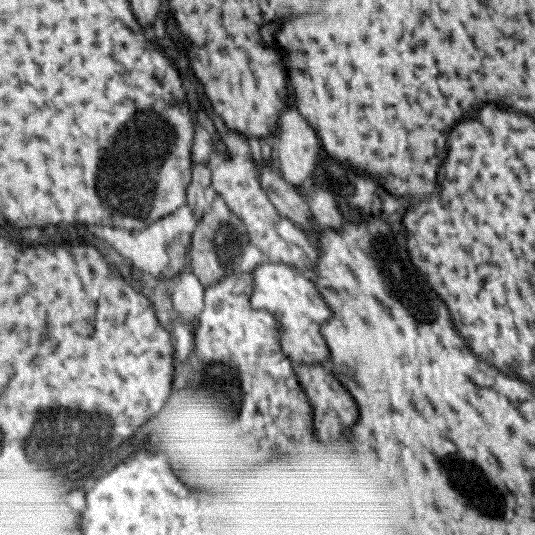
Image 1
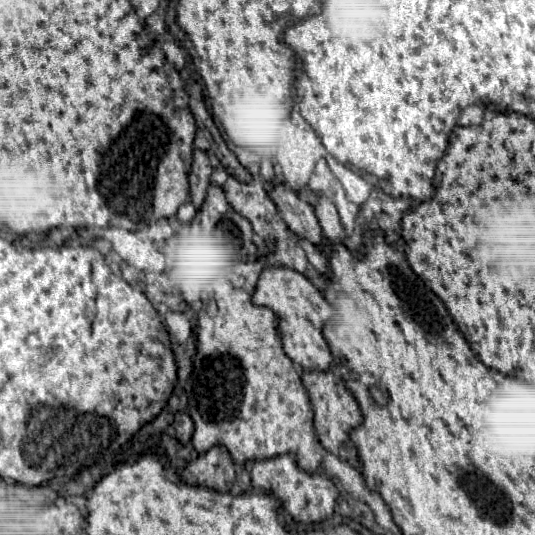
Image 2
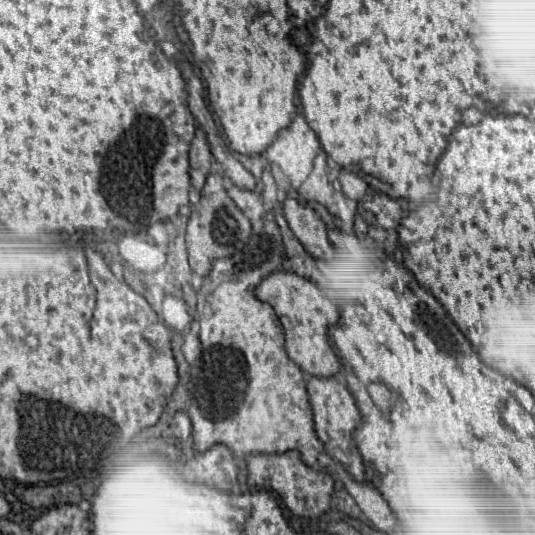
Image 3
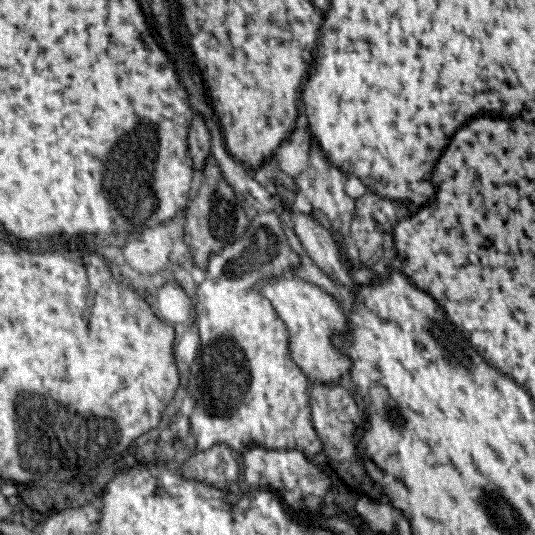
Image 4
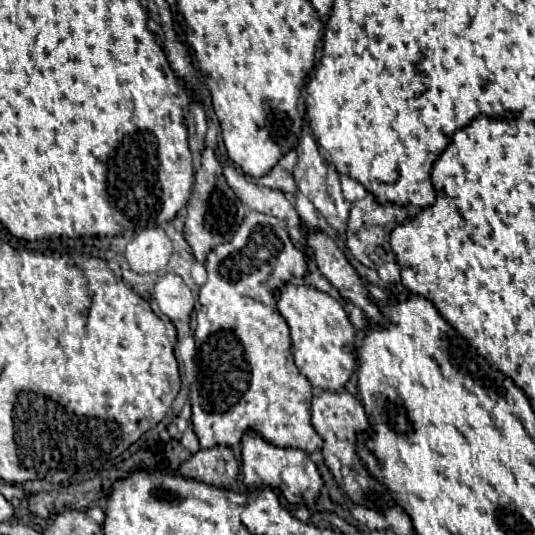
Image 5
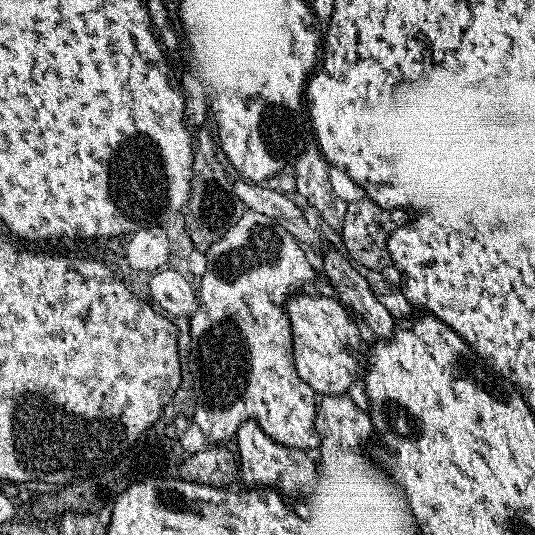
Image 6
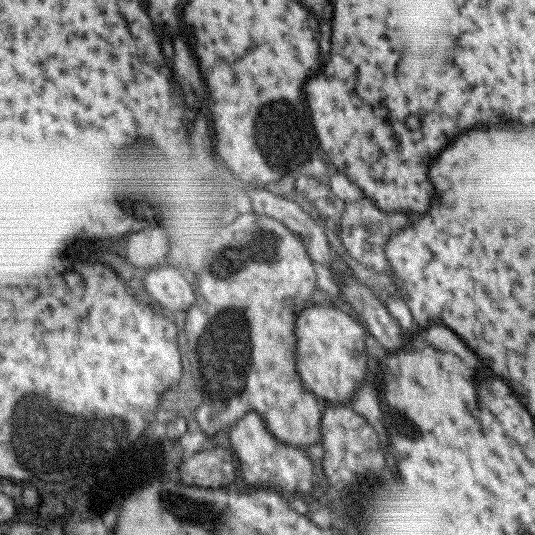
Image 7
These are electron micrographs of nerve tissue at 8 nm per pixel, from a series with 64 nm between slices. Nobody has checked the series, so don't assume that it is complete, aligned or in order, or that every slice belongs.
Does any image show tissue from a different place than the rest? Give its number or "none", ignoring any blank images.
none

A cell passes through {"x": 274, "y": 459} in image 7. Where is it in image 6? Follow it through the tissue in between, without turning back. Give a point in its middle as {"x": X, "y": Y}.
{"x": 264, "y": 463}

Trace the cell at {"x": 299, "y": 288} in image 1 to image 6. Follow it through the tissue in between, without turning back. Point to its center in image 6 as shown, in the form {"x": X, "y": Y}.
{"x": 327, "y": 345}

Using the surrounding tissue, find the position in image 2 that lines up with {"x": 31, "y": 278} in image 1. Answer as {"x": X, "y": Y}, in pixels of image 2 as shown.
{"x": 31, "y": 278}

